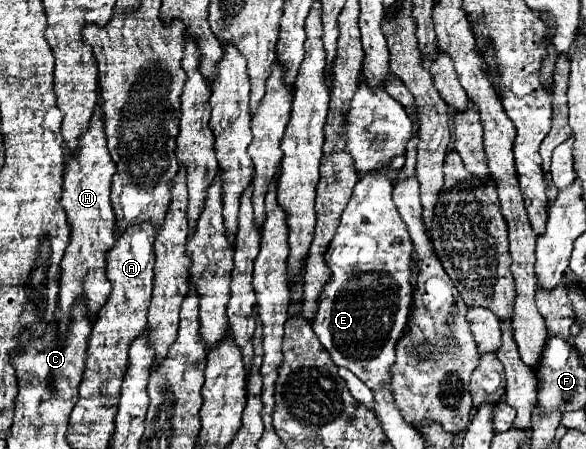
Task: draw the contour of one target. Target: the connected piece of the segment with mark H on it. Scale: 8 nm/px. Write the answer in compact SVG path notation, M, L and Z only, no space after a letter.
M101 104L95 106L89 128L79 136L77 150L67 152L63 162L65 162L65 168L63 168L61 206L65 208L67 220L71 224L71 240L61 260L61 282L59 282L61 286L59 326L61 330L65 330L65 318L69 318L71 304L77 298L85 296L89 304L89 314L95 318L95 310L103 306L103 302L107 300L107 294L111 292L111 284L107 282L107 276L105 276L105 250L109 250L111 242L115 240L113 238L115 214L113 214L113 206L109 200L109 192L111 192L111 178L117 170L107 150Z

